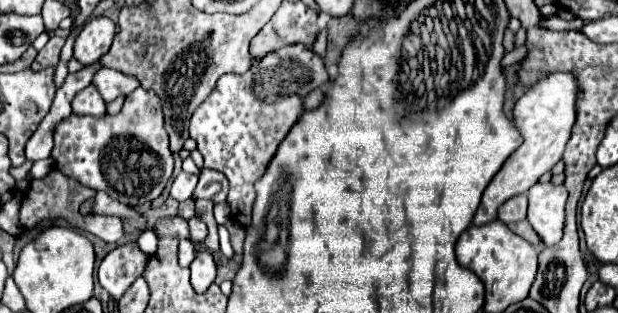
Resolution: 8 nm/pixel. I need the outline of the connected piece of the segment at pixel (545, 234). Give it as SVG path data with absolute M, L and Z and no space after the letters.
M537 182L527 192L527 198L529 198L527 212L529 224L533 226L533 230L537 232L545 246L555 246L563 238L565 202L567 202L565 186Z

